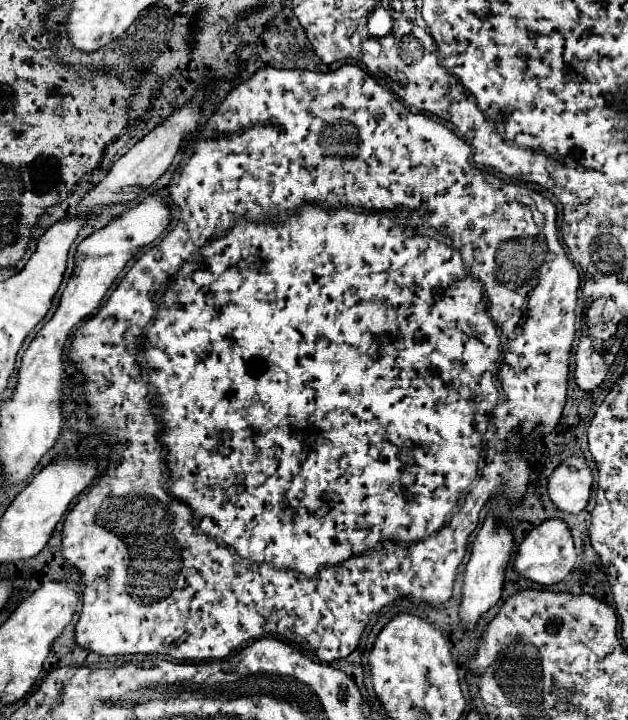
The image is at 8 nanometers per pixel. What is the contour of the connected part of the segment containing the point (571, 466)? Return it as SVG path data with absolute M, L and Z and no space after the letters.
M567 457L549 477L551 501L567 513L579 513L589 501L593 473L585 457Z

